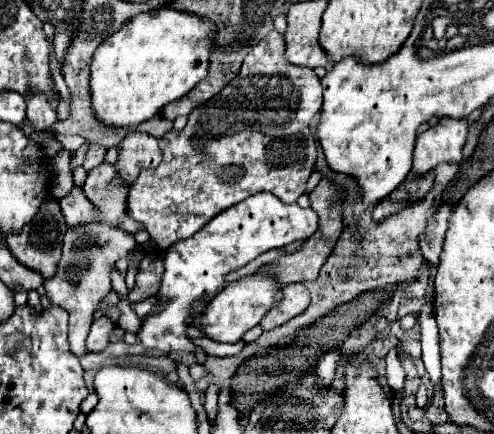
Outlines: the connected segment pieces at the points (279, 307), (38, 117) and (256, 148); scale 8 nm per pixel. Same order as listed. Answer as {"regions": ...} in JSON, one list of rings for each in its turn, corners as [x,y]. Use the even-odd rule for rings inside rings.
{"regions":[[[[287,284],[281,288],[277,302],[271,306],[271,310],[261,318],[259,326],[263,330],[277,328],[287,320],[305,312],[307,306],[309,306],[309,290],[303,284]]],[[[31,92],[31,96],[25,96],[25,100],[27,100],[27,118],[37,128],[37,134],[47,134],[53,122],[57,120],[55,110],[51,108],[51,104],[47,104],[47,100],[43,100],[43,96],[39,96],[39,92]]],[[[271,30],[255,48],[251,48],[241,72],[217,96],[189,114],[189,122],[181,132],[171,130],[159,140],[163,162],[153,170],[143,170],[129,188],[129,218],[143,224],[159,252],[165,252],[177,240],[193,236],[225,208],[239,204],[257,192],[271,192],[285,204],[297,202],[305,192],[305,182],[311,176],[317,158],[315,136],[309,122],[319,110],[321,82],[317,74],[311,68],[289,64],[283,54],[283,36],[277,30]]]]}

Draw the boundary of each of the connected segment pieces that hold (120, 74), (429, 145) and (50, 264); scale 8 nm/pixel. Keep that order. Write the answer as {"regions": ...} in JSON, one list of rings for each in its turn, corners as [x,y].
{"regions":[[[[169,6],[143,12],[133,20],[125,22],[119,32],[111,34],[99,44],[91,62],[91,106],[93,114],[101,126],[137,126],[153,116],[157,116],[165,104],[171,104],[185,96],[199,80],[207,76],[209,54],[211,54],[211,36],[215,24],[201,20],[199,16],[175,12]]],[[[441,120],[435,128],[417,136],[413,150],[411,176],[425,176],[437,164],[461,164],[463,144],[467,140],[469,124],[465,120]]],[[[47,200],[41,206],[41,210],[37,212],[37,216],[23,228],[23,232],[7,236],[5,242],[7,242],[7,248],[11,250],[11,254],[19,260],[19,264],[39,272],[45,280],[49,280],[49,276],[55,276],[55,272],[57,272],[65,232],[67,232],[67,226],[65,226],[65,218],[61,214],[59,202],[57,200]]]]}

